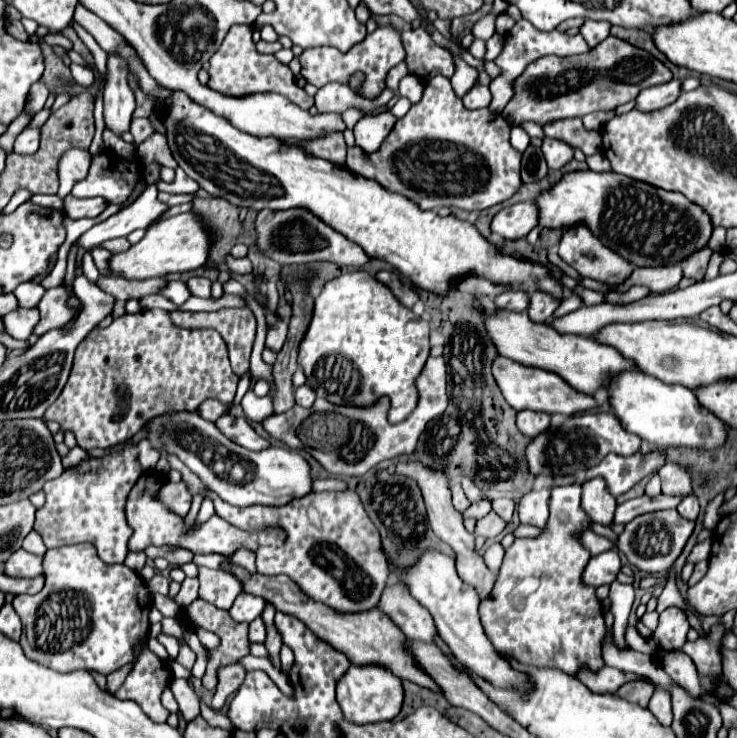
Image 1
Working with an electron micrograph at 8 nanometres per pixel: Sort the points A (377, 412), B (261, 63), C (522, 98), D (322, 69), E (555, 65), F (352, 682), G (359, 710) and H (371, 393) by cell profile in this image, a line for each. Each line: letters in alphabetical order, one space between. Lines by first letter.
A
B
C E
D
F G
H

